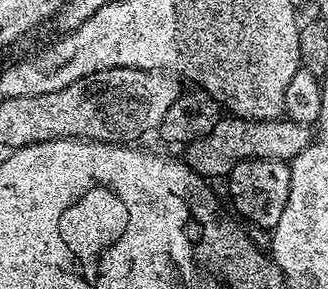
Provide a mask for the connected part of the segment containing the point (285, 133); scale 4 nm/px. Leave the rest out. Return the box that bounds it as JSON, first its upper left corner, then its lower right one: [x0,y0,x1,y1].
[185,115,312,177]

